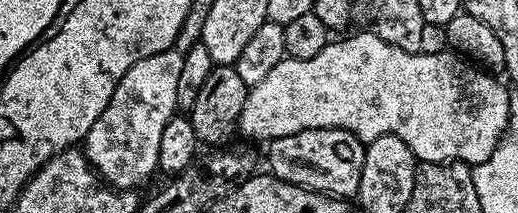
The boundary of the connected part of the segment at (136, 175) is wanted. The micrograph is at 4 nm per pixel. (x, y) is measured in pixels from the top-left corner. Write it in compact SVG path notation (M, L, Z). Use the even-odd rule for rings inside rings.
M176 52L154 53L138 61L118 81L102 117L90 125L90 133L82 141L84 156L92 170L117 191L131 191L158 171L158 149L166 121L177 114L178 76L184 57Z

